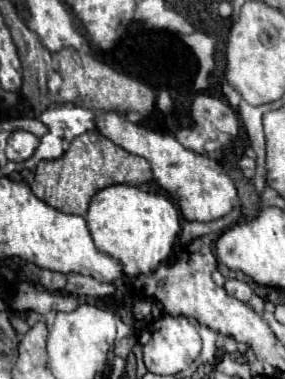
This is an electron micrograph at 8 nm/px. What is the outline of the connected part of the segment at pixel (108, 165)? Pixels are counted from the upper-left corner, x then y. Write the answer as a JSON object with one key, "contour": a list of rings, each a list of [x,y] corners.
{"contour":[[[91,131],[83,136],[77,136],[61,158],[39,162],[31,190],[35,192],[35,196],[39,196],[39,200],[47,202],[49,206],[53,206],[65,214],[85,216],[91,198],[99,190],[103,190],[111,184],[139,186],[139,184],[151,182],[151,178],[153,178],[151,164],[145,158],[129,154],[127,150],[115,146],[111,140],[103,138],[100,133]]]}

